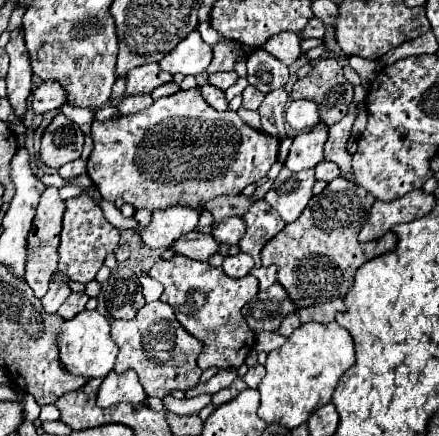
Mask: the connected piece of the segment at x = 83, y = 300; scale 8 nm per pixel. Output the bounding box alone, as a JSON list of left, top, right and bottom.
[57,293,89,319]

